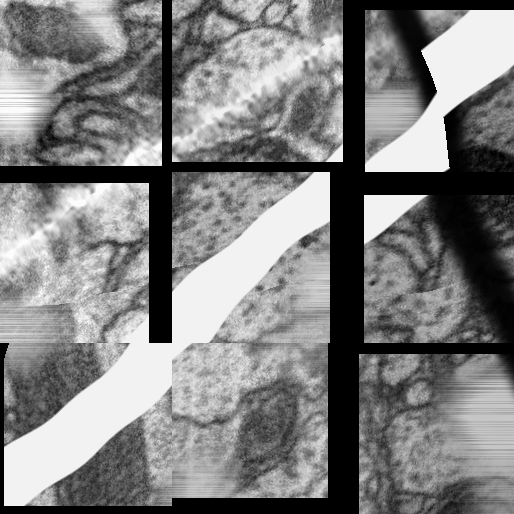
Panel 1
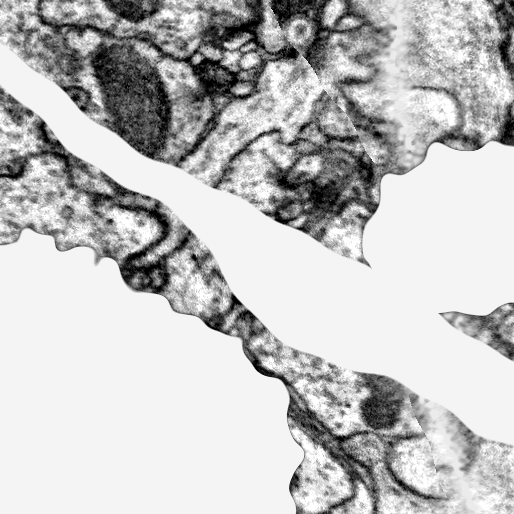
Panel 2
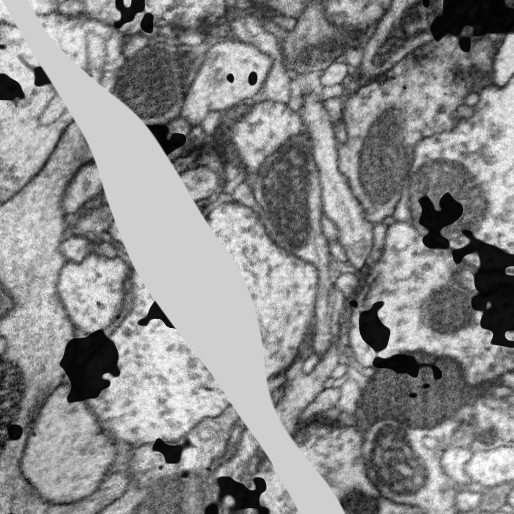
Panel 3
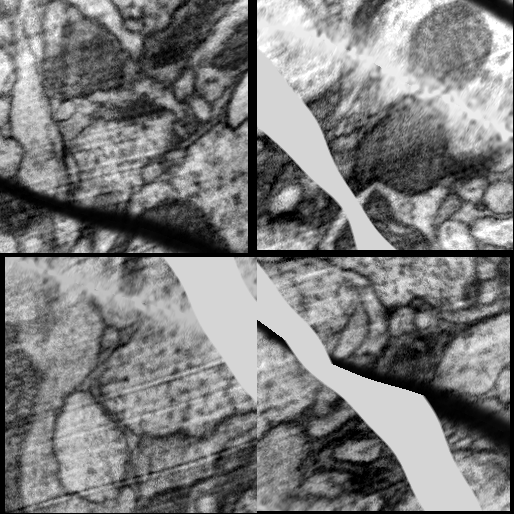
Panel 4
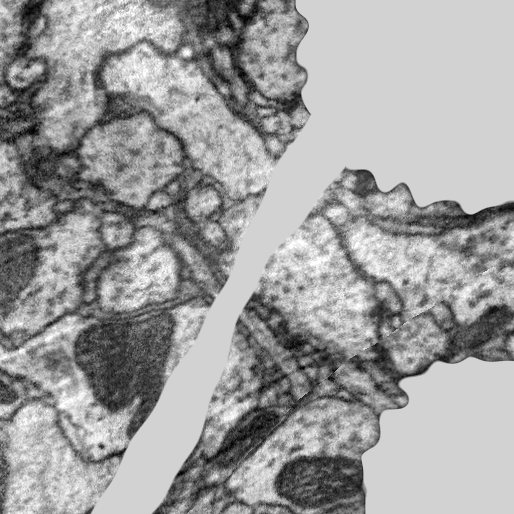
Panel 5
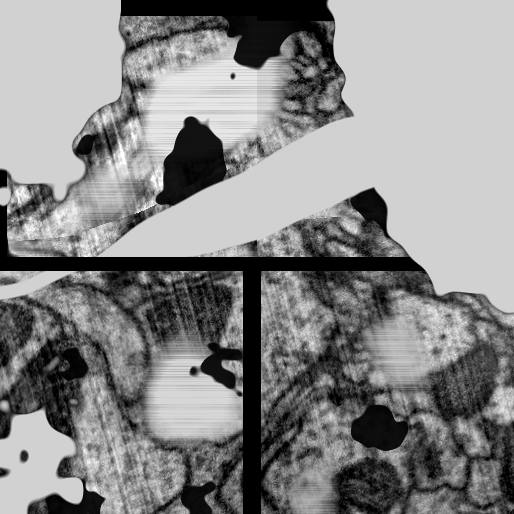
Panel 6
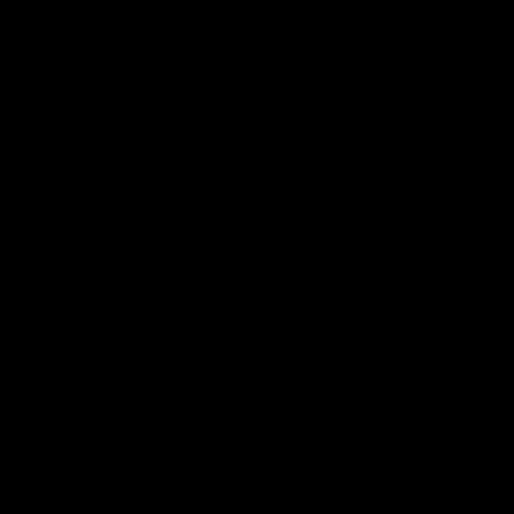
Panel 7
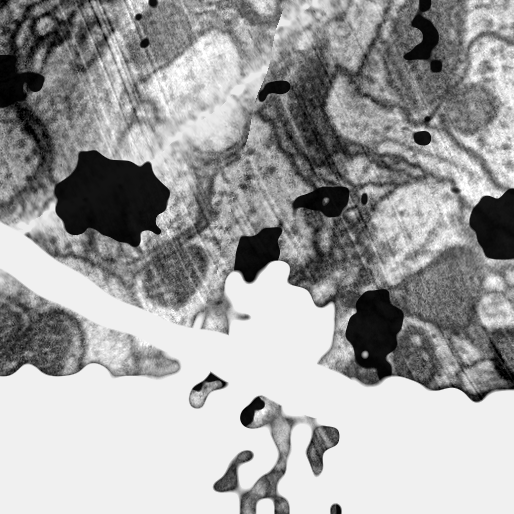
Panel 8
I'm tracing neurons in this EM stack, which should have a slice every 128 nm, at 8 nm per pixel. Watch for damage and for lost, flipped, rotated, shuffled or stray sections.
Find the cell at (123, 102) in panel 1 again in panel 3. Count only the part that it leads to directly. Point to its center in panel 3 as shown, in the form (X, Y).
(259, 133)

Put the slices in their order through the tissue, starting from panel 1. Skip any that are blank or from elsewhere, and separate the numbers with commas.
1, 4, 3, 8, 6, 2, 5

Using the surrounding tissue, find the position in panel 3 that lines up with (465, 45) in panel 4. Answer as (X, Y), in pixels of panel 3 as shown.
(465, 309)

